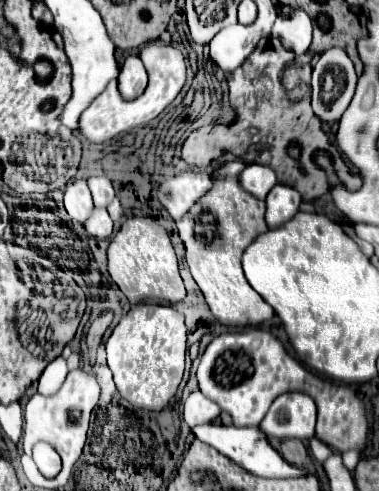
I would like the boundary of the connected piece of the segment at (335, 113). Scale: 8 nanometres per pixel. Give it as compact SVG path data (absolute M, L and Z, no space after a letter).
M328 49L312 71L312 111L320 121L342 117L356 89L358 75L346 51Z

